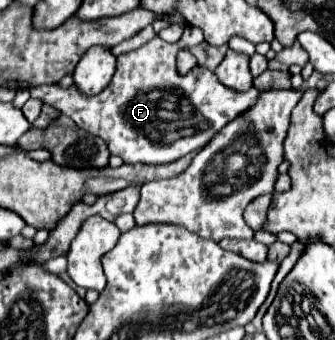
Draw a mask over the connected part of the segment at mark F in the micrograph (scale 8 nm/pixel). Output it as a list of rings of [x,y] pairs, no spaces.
[[[186,25],[178,43],[166,43],[160,37],[156,37],[140,49],[120,55],[116,59],[116,73],[114,73],[110,85],[102,93],[92,95],[92,97],[82,95],[80,91],[76,91],[74,85],[68,89],[62,89],[58,85],[38,85],[38,87],[32,87],[30,93],[32,93],[32,97],[42,99],[46,105],[56,107],[60,113],[72,117],[76,121],[76,125],[82,127],[84,131],[88,131],[96,137],[102,137],[110,149],[110,153],[122,157],[124,163],[128,163],[128,165],[134,165],[134,163],[166,165],[188,153],[202,149],[226,123],[230,123],[242,111],[250,109],[258,97],[258,91],[254,87],[250,91],[236,93],[234,89],[220,85],[218,77],[206,67],[194,67],[186,75],[180,75],[176,69],[178,51],[188,46],[196,46],[202,41],[204,41],[202,30]]]

